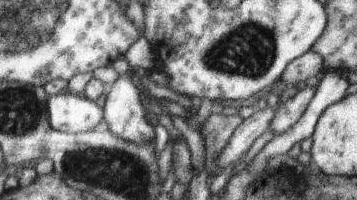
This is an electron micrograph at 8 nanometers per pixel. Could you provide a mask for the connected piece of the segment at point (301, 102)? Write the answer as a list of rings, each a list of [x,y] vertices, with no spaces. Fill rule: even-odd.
[[[302,86],[292,98],[281,101],[268,130],[275,135],[281,135],[295,127],[295,124],[298,124],[301,116],[306,112],[315,92],[315,87]]]

